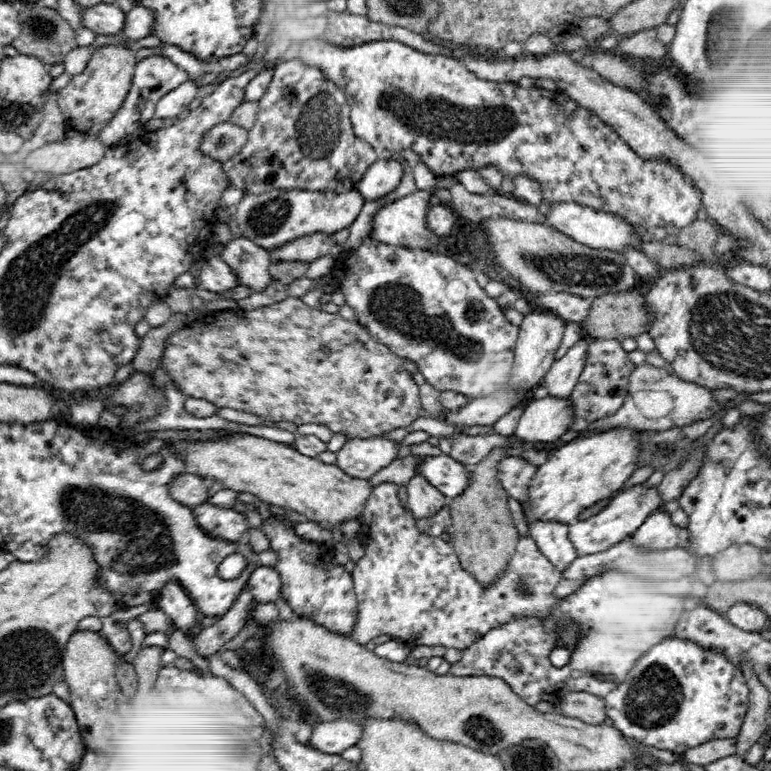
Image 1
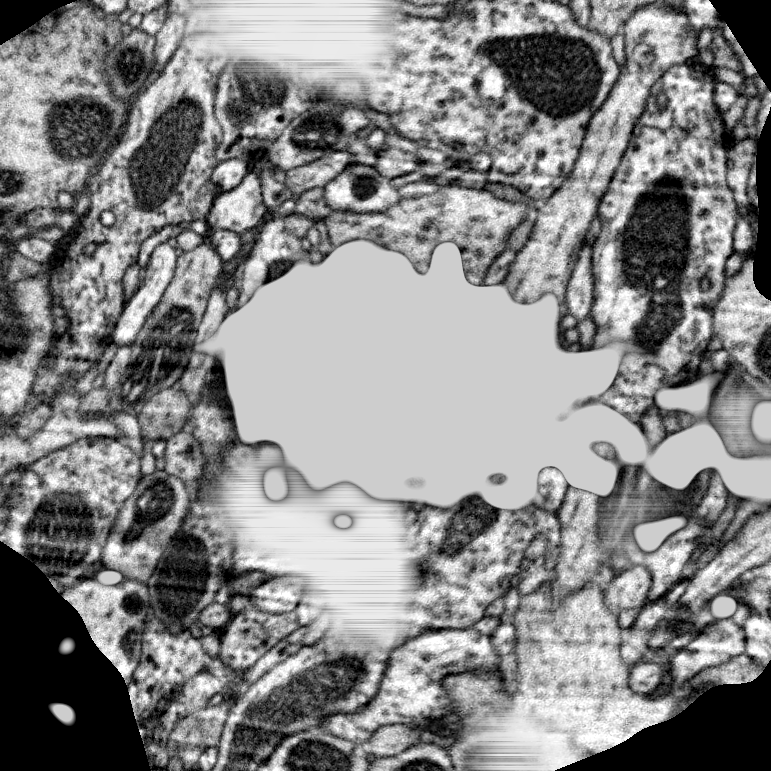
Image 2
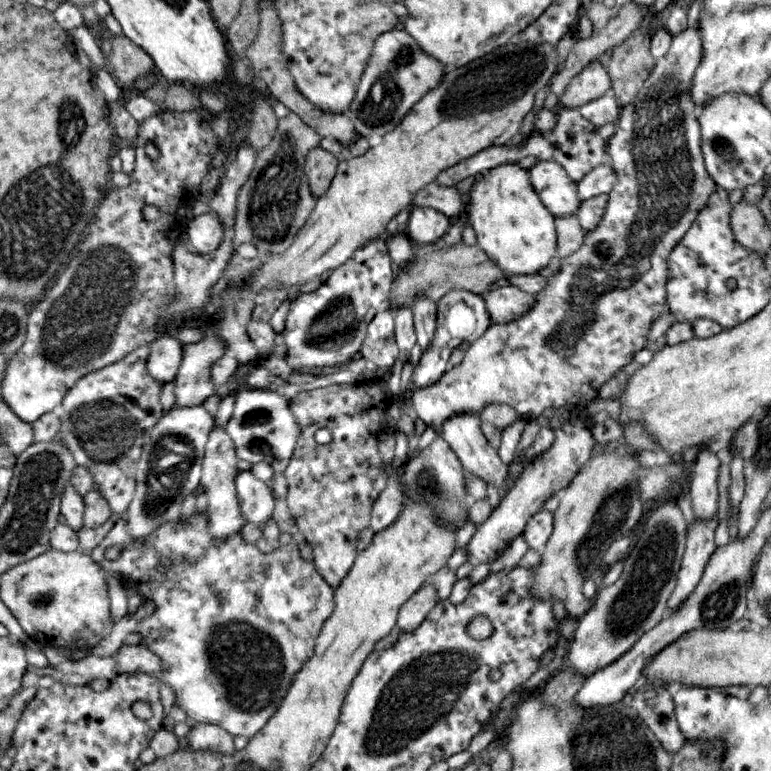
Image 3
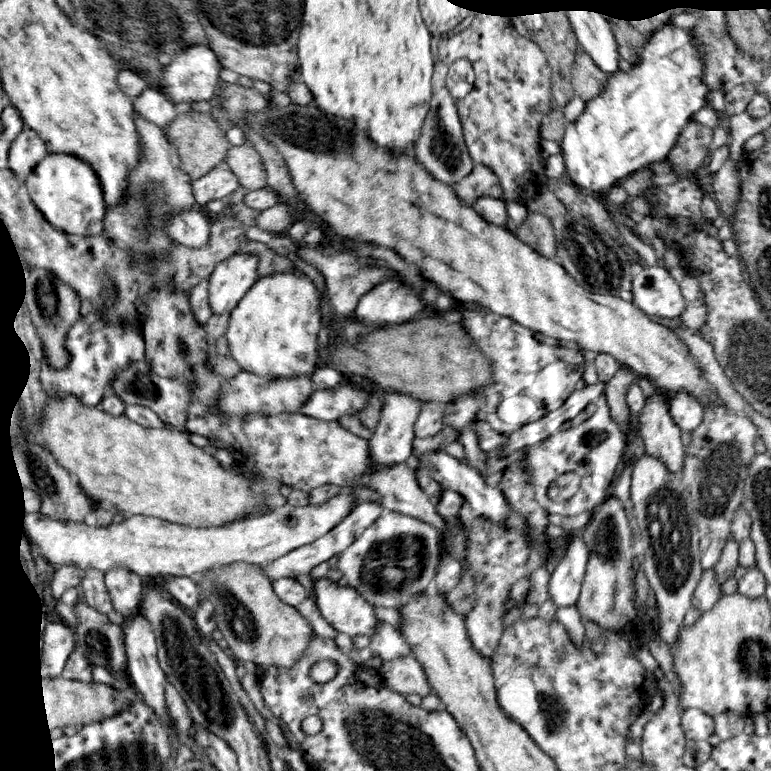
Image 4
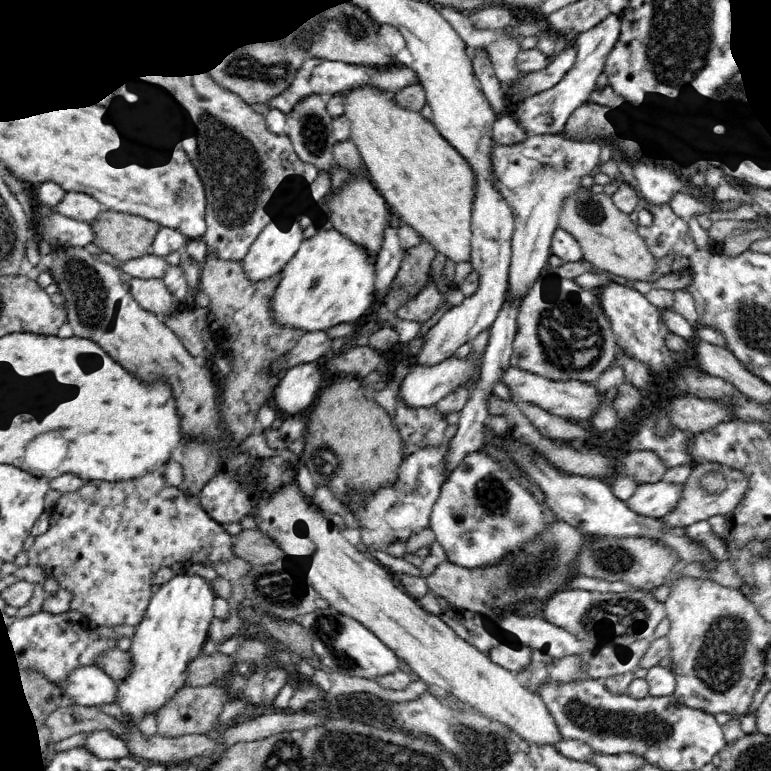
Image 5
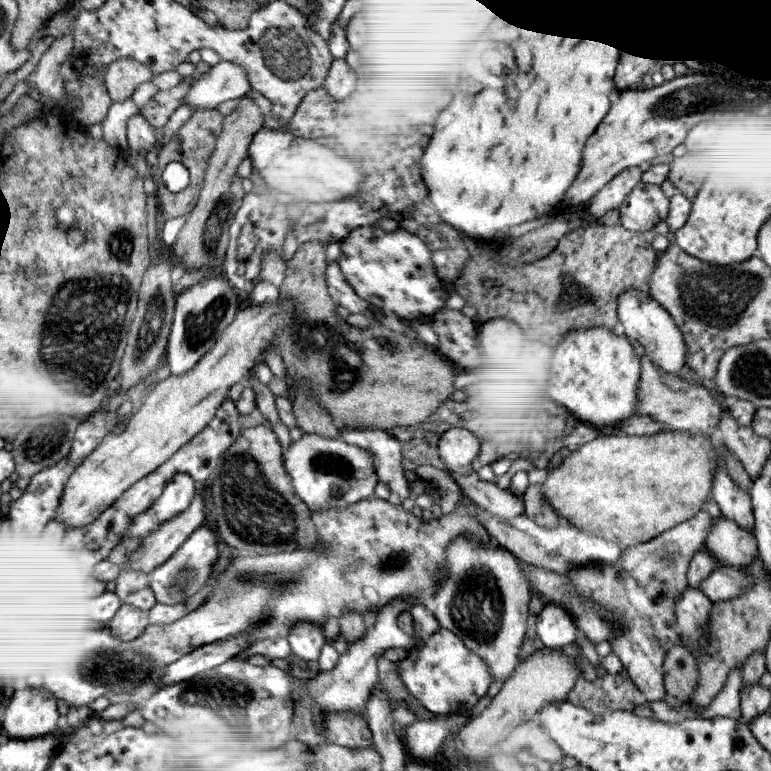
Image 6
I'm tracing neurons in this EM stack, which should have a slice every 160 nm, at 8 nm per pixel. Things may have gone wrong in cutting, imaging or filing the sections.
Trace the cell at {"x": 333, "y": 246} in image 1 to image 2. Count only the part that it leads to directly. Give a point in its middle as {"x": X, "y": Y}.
{"x": 299, "y": 179}

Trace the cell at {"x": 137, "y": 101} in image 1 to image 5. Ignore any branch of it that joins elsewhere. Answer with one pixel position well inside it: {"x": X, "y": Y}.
{"x": 660, "y": 730}

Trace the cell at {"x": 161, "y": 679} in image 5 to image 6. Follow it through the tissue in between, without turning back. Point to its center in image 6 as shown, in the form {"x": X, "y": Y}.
{"x": 291, "y": 164}

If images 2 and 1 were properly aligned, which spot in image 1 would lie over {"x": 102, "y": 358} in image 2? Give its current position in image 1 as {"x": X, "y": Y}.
{"x": 605, "y": 219}

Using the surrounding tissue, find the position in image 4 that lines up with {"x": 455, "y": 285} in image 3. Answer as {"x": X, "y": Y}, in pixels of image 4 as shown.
{"x": 354, "y": 366}

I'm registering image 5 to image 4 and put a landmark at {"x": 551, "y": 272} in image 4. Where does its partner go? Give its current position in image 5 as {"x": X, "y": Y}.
{"x": 273, "y": 540}

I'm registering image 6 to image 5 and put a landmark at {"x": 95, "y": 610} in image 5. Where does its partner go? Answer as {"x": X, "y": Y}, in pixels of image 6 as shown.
{"x": 325, "y": 90}

